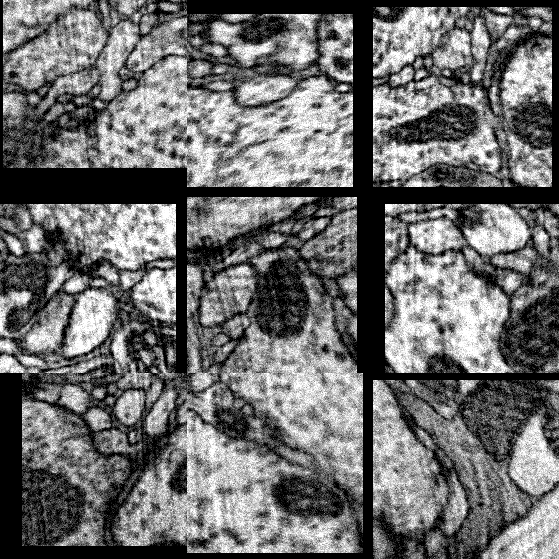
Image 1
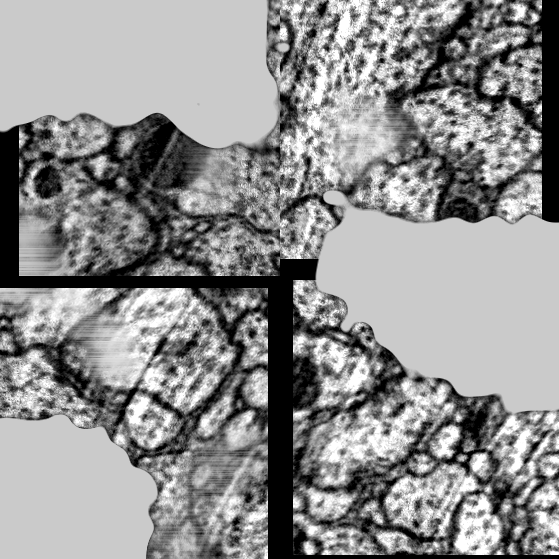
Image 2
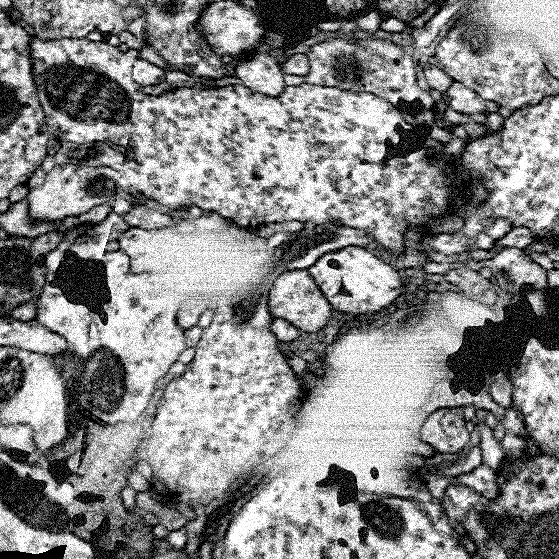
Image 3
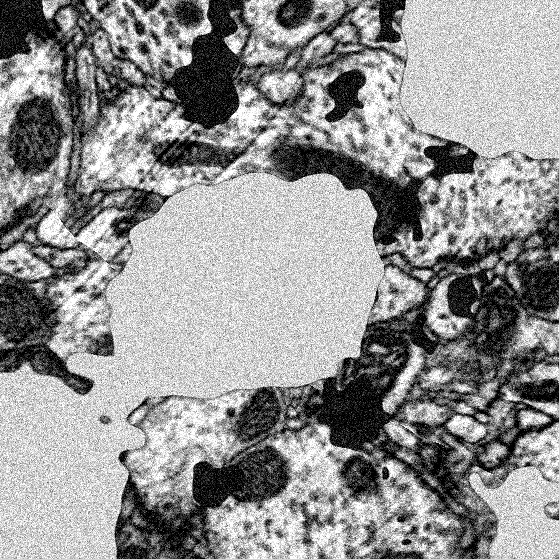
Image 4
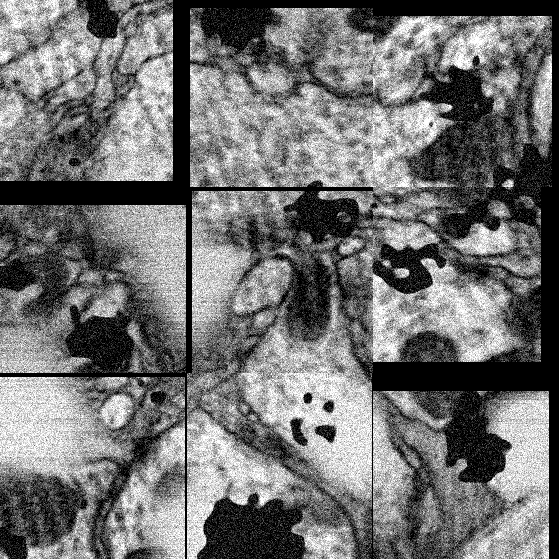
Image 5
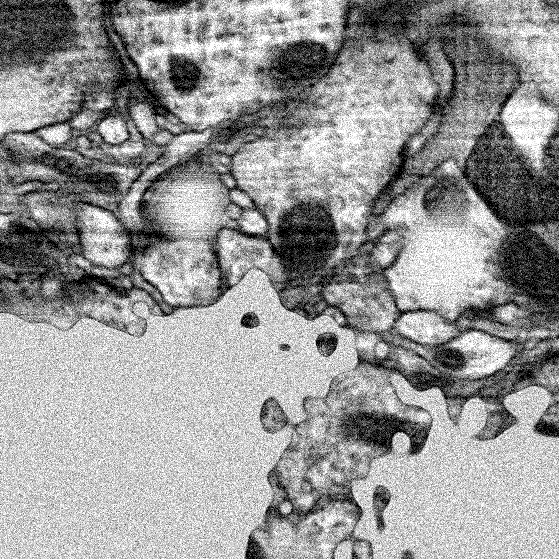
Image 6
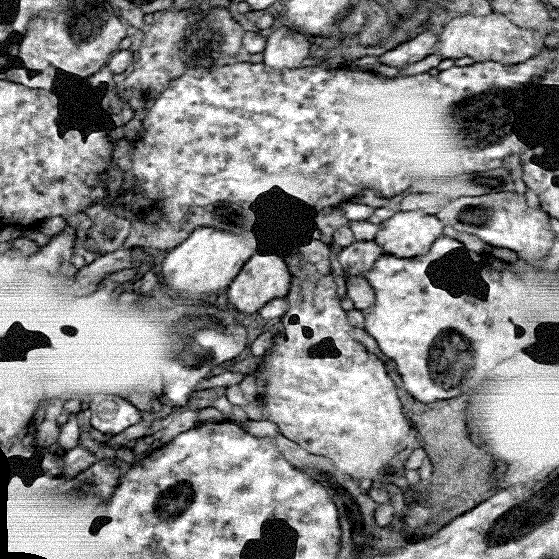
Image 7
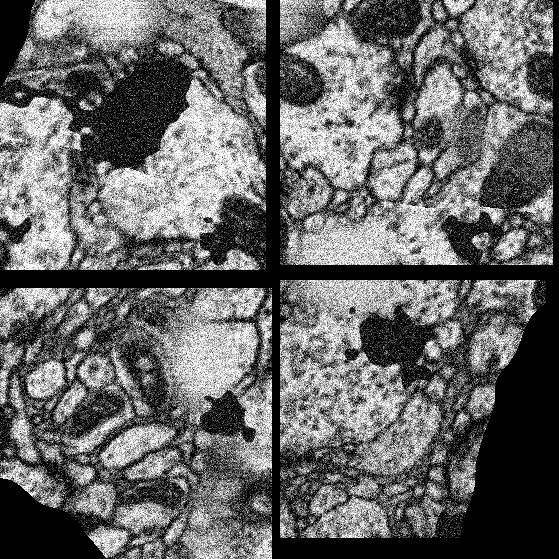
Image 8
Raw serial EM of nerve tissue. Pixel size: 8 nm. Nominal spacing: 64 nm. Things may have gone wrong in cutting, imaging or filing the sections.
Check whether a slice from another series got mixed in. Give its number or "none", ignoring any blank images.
2

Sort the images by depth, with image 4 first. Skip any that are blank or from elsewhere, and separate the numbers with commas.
4, 6, 1, 5, 8, 3, 7

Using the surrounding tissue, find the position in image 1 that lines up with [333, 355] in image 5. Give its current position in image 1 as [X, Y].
[317, 335]

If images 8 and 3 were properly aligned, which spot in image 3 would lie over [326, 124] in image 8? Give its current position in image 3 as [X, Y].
[129, 331]

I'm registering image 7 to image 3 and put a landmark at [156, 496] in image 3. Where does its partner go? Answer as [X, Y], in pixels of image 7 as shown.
[402, 474]

